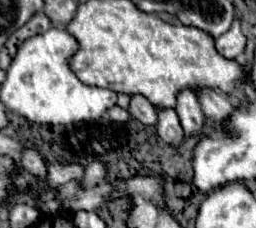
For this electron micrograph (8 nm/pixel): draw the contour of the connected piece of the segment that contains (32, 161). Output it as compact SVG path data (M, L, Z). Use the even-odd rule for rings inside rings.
M26 149L22 155L22 167L34 175L38 175L40 183L46 175L46 165L44 165L44 157L36 151L36 149Z

